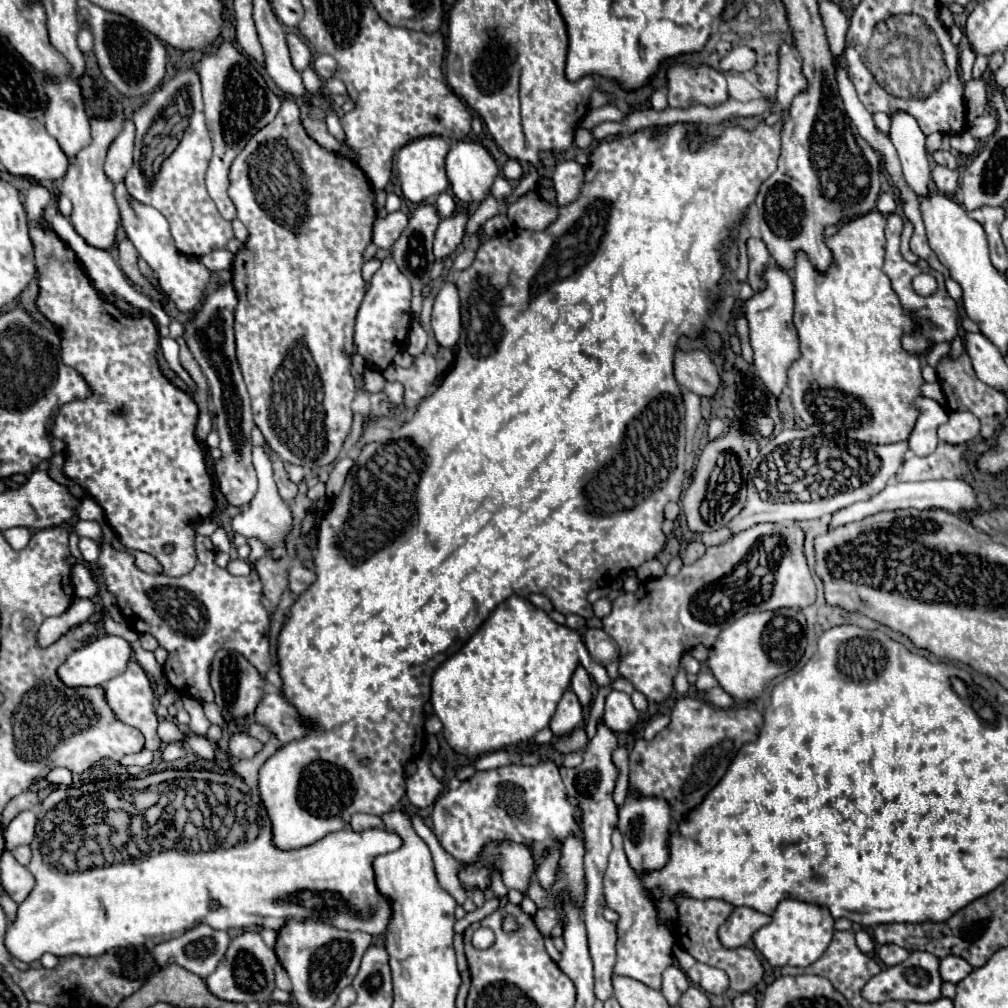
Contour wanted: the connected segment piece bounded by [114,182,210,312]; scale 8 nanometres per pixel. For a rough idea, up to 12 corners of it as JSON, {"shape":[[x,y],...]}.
{"shape":[[114,186],[120,224],[158,288],[200,306],[210,270],[172,244],[168,220]]}

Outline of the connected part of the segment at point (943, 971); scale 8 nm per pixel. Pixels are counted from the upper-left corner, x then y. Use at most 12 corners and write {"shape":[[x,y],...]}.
{"shape":[[960,956],[940,960],[944,982],[958,984],[972,966]]}

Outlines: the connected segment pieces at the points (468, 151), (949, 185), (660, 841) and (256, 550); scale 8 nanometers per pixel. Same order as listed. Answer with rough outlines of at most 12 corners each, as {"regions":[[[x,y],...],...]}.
{"regions":[[[482,144],[450,146],[446,174],[460,202],[482,202],[498,166]],[[938,164],[932,170],[938,190],[952,196],[958,188],[958,168]],[[636,790],[618,830],[636,874],[668,862],[672,826],[664,798]],[[248,538],[252,548],[248,562],[254,564],[264,556],[266,546],[258,538]]]}

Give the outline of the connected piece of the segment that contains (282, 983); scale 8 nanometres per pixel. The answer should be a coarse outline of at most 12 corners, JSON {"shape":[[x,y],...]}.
{"shape":[[282,964],[274,966],[276,986],[290,992],[290,978]]}

